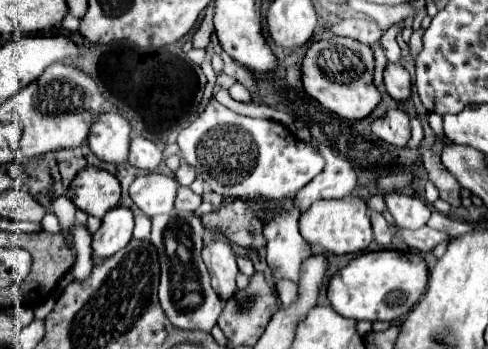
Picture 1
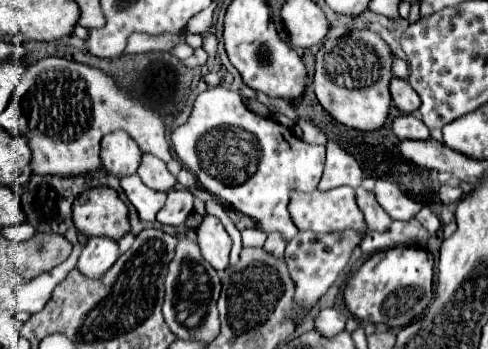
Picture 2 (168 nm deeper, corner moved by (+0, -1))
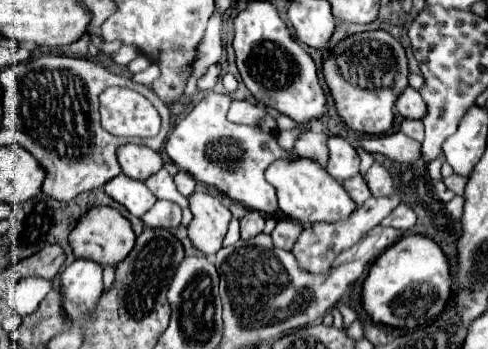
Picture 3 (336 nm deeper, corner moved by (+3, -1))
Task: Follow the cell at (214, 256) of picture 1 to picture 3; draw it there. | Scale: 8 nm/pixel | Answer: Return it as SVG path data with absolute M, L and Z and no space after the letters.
M193 192L189 196L189 210L193 214L189 222L189 240L205 256L217 254L231 222L229 208L207 192Z

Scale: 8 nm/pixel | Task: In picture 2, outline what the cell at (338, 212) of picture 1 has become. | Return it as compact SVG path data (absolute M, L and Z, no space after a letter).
M334 188L328 192L294 192L290 200L290 214L298 230L312 230L312 232L334 232L334 230L356 230L362 234L362 238L368 234L364 214L360 212L356 204L356 194L352 188Z

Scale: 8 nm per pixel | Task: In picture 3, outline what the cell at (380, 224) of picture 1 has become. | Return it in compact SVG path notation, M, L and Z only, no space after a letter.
M357 174L357 176L349 178L349 180L343 180L341 184L343 184L343 188L347 190L347 194L351 196L351 200L353 200L357 206L361 206L367 198L371 198L371 192L369 192L365 180L361 178L361 174Z

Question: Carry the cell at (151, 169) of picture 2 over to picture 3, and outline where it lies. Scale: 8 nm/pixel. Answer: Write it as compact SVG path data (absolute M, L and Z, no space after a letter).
M163 168L157 174L153 174L151 178L145 180L147 188L159 198L159 200L169 200L169 202L177 202L181 208L187 208L187 198L181 196L173 184L173 178L169 176L169 172Z

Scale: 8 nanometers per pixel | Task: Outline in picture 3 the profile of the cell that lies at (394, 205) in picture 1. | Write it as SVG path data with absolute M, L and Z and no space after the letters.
M373 162L371 168L365 172L365 182L373 196L387 196L393 192L391 172L379 162Z

